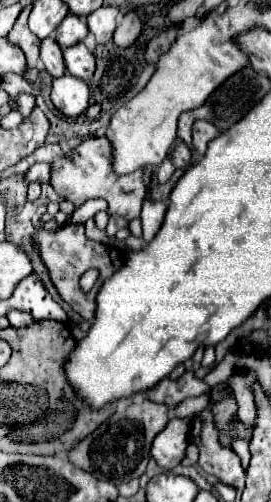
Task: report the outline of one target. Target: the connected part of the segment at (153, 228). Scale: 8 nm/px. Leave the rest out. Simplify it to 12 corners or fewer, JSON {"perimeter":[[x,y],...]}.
{"perimeter":[[145,200],[143,240],[149,242],[161,228],[165,202]]}

